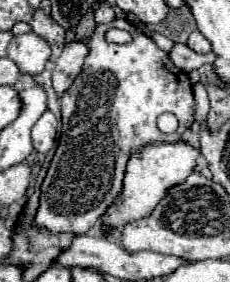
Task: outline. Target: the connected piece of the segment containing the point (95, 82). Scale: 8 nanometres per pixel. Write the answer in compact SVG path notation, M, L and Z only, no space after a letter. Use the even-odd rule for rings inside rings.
M115 18L109 24L97 26L89 42L89 56L85 58L81 74L73 80L73 86L61 96L61 116L63 116L61 136L51 166L47 170L45 182L41 186L41 204L35 216L35 224L51 232L85 234L89 228L97 224L97 220L121 194L123 176L131 154L139 152L143 146L151 142L177 142L181 134L193 124L193 114L195 114L195 98L189 76L171 62L167 52L159 50L159 46L149 36L139 32L125 18ZM109 28L127 30L133 36L133 42L125 46L105 42L103 34ZM163 112L173 112L179 118L177 132L163 134L157 128L157 118Z

